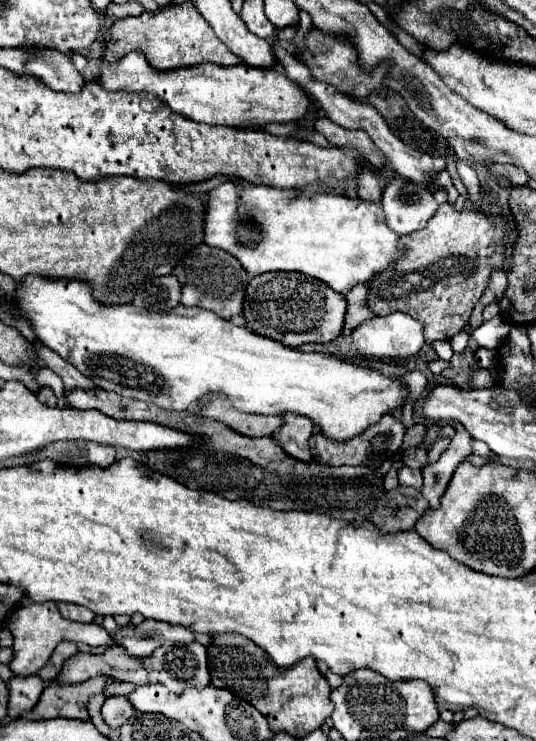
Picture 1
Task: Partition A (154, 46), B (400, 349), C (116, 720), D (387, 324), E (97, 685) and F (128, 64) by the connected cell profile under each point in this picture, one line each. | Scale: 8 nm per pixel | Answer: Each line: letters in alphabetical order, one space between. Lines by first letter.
A
B D
C
E
F

